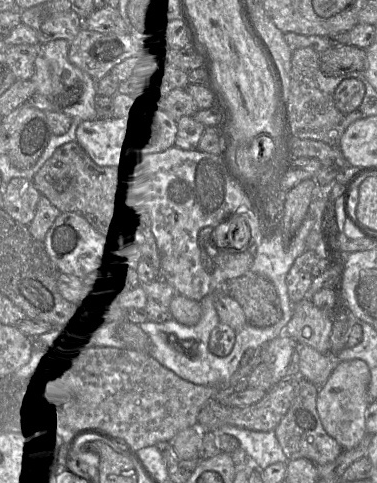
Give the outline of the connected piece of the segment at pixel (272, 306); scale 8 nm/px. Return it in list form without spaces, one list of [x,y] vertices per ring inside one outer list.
[[[249,270],[228,281],[224,285],[224,291],[241,306],[247,323],[253,326],[272,326],[282,317],[277,291],[265,276]]]

